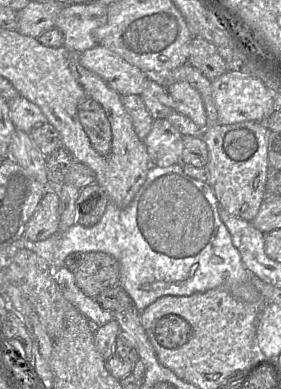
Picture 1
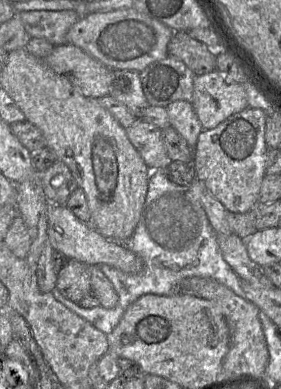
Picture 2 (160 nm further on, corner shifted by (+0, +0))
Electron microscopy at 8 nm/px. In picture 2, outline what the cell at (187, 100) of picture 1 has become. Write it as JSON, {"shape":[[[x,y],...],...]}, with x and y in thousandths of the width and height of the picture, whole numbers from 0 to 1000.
{"shape":[[[630,257],[605,265],[591,283],[605,324],[630,334],[669,373],[690,383],[722,329],[683,267],[669,260]]]}

